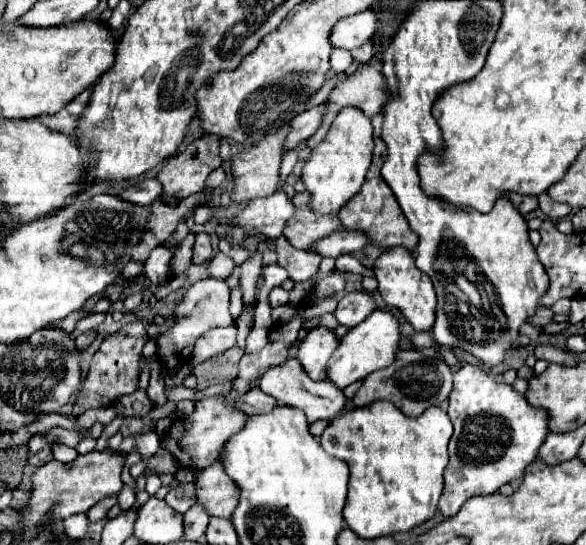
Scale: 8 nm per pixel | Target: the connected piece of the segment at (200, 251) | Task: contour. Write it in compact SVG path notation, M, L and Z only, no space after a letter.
M198 233L194 247L192 247L192 261L194 263L204 263L212 257L212 245L210 245L210 235L208 233Z

